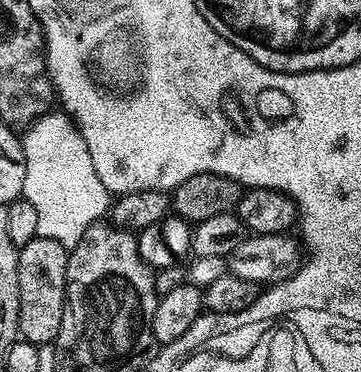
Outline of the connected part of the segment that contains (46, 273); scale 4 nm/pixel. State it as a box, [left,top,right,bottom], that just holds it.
[18,237,68,346]

